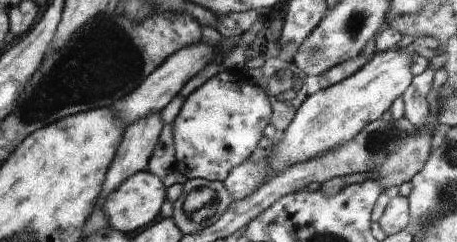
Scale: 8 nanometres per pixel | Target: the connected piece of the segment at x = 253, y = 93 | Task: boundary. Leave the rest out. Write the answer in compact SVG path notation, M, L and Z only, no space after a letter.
M219 69L211 79L202 83L184 99L172 123L176 159L174 170L178 170L188 179L203 178L207 181L223 181L231 169L258 153L257 144L264 136L263 129L270 124L272 118L270 97L260 87L253 85L245 73Z

